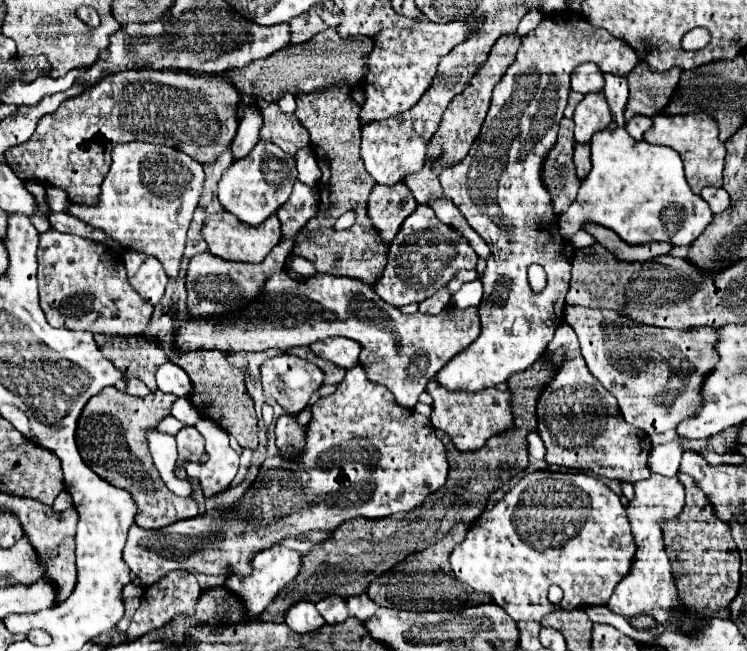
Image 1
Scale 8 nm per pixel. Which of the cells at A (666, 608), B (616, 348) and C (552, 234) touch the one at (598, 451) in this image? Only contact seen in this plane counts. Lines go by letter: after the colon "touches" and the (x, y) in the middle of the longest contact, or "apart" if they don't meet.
A: touches (643, 478)
B: touches (601, 382)
C: touches (553, 335)

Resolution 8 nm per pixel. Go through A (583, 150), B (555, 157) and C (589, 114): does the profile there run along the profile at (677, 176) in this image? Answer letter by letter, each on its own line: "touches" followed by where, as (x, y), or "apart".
A: touches (590, 160)
B: touches (574, 200)
C: touches (597, 132)

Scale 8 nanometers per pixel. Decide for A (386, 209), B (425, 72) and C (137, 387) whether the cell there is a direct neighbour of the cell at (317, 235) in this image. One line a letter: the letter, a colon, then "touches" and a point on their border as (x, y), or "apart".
A: touches (370, 219)
B: touches (358, 116)
C: apart

